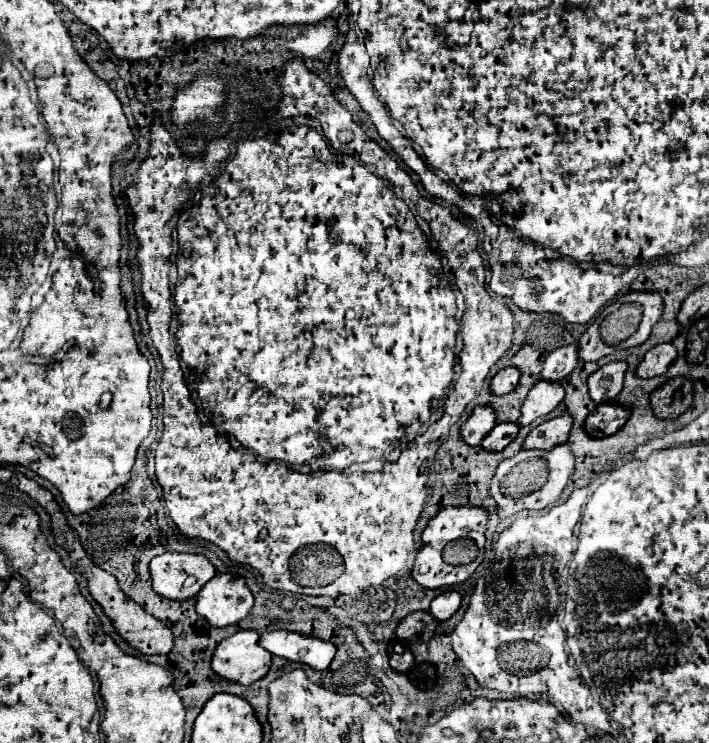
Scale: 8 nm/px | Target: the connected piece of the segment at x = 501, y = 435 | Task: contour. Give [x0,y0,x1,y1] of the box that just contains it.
[482,422,520,450]

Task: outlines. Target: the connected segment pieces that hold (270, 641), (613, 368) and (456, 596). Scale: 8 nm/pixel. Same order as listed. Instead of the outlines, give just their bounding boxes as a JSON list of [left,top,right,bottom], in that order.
[[260,630,338,670],[588,360,628,404],[430,590,462,620]]

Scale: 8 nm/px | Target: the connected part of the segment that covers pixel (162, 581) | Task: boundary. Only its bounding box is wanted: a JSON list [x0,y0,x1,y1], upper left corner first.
[150,552,216,600]

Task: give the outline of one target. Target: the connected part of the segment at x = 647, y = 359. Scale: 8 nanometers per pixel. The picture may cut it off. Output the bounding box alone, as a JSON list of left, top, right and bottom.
[638,342,676,378]

